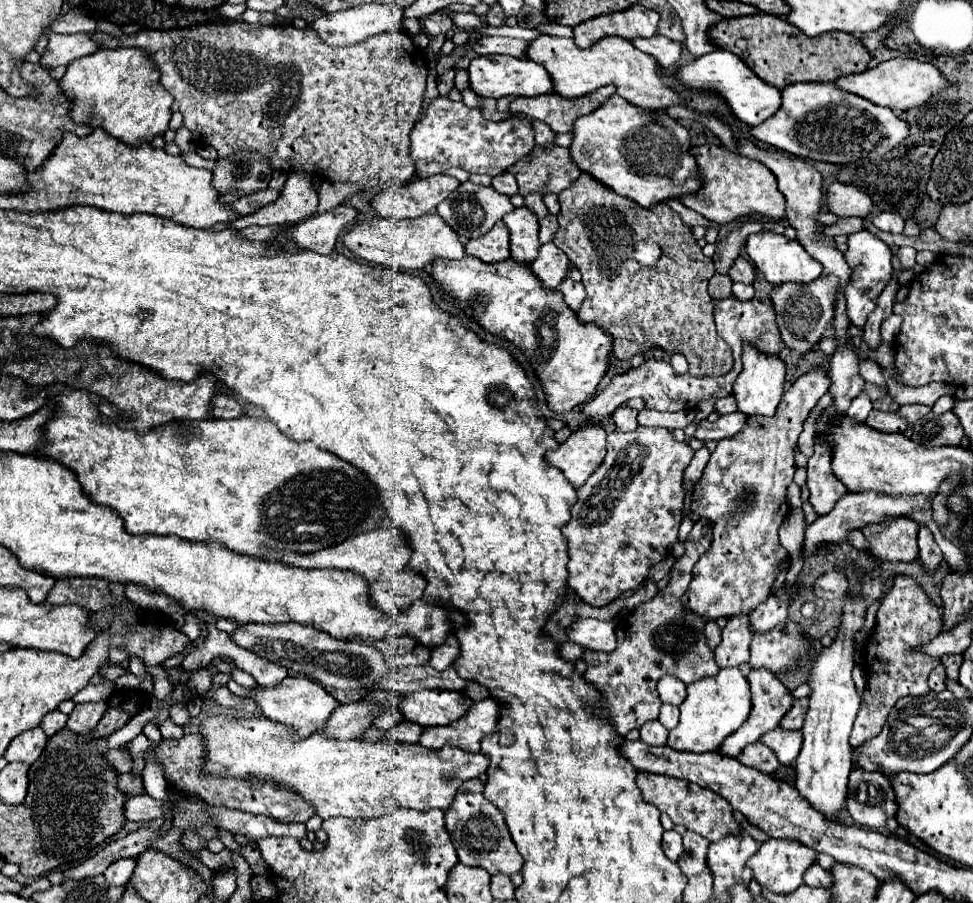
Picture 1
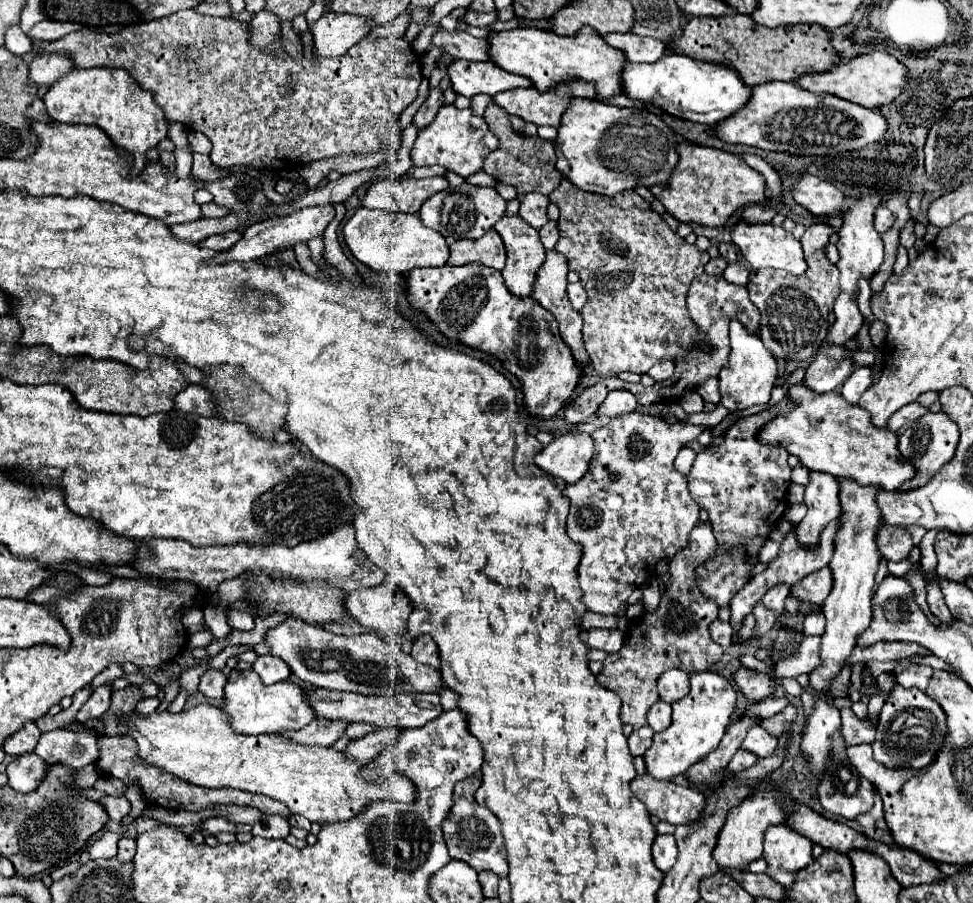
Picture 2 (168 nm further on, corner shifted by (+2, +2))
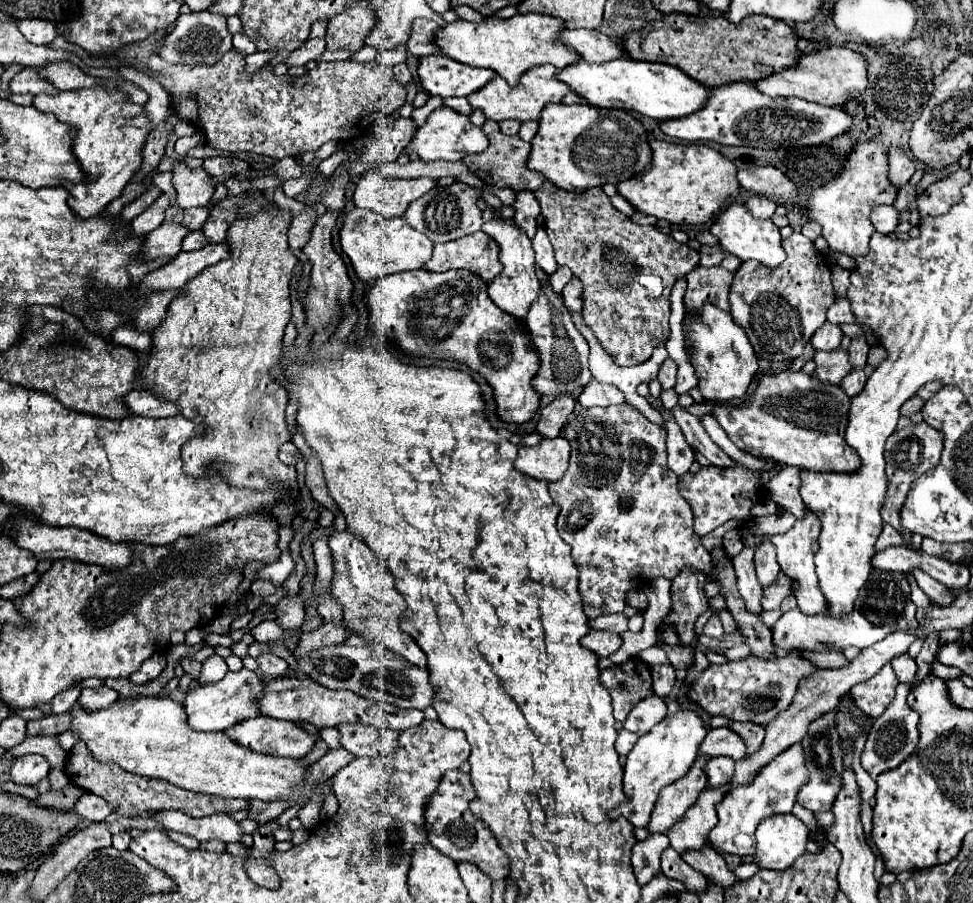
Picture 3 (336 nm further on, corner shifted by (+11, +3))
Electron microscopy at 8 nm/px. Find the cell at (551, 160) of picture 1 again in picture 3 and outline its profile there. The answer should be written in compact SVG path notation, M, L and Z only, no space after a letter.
M485 121L483 125L483 133L487 135L489 139L489 147L485 151L481 151L479 155L469 155L463 159L463 163L473 171L477 173L477 177L481 177L487 185L495 185L495 187L509 187L513 191L537 191L543 183L543 175L541 173L535 173L535 171L529 171L527 169L527 157L529 157L529 151L531 151L531 145L521 141L519 137L509 137L509 135L503 135L501 129L499 129L499 123L495 121Z

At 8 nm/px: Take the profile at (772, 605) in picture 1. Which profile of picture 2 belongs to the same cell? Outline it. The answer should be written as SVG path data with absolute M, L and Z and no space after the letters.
M778 584L778 586L774 586L766 592L766 596L762 598L762 604L768 610L774 610L776 616L780 616L782 610L784 610L784 600L786 600L788 594L790 594L790 586L788 584Z

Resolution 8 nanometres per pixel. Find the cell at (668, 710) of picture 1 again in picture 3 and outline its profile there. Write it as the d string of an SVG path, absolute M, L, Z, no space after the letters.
M657 695L647 697L645 701L639 701L639 705L631 709L629 717L623 721L623 729L637 735L645 735L651 731L653 725L665 719L665 713L667 713L667 705L661 701L661 697Z

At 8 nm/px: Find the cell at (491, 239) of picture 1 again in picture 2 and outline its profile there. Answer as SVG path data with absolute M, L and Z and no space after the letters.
M496 230L486 232L478 240L458 240L450 246L450 260L452 266L462 266L470 262L480 262L484 266L502 270L506 262L506 252L502 238Z

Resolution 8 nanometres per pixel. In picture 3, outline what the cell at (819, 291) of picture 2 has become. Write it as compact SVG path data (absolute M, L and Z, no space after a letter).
M791 233L781 241L787 259L779 267L767 267L759 261L743 261L737 269L729 305L733 321L745 329L757 357L767 361L793 361L801 355L811 335L825 323L825 313L835 301L831 269L825 257L801 233Z

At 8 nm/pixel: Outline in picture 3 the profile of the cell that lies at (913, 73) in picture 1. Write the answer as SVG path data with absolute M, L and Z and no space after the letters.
M823 47L799 57L797 65L773 73L755 83L755 87L769 97L799 97L819 105L841 107L847 99L867 89L867 65L865 57L845 47Z

